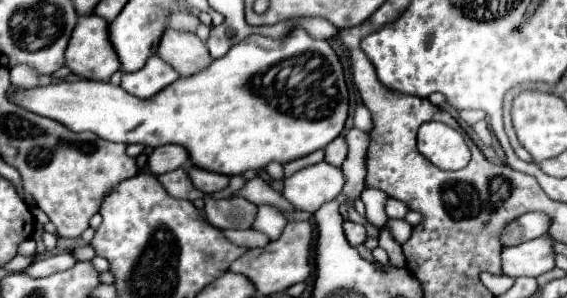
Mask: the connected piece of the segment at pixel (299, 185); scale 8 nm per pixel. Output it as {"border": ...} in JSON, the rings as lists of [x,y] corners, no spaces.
{"border":[[[325,161],[305,167],[285,179],[283,197],[299,211],[315,213],[323,203],[333,201],[345,185],[341,167]]]}

